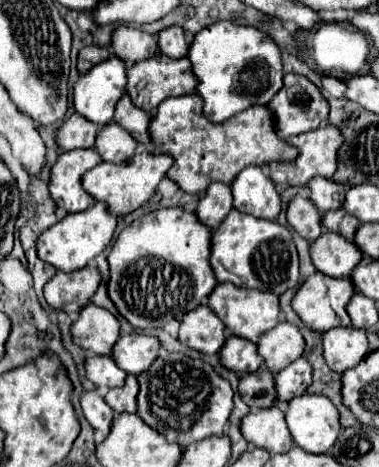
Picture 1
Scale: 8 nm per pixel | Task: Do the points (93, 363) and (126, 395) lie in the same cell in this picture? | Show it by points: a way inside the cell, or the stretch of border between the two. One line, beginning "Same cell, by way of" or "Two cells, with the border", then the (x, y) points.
Two cells, with the border (105, 390), (125, 385), (125, 380), (128, 375)

